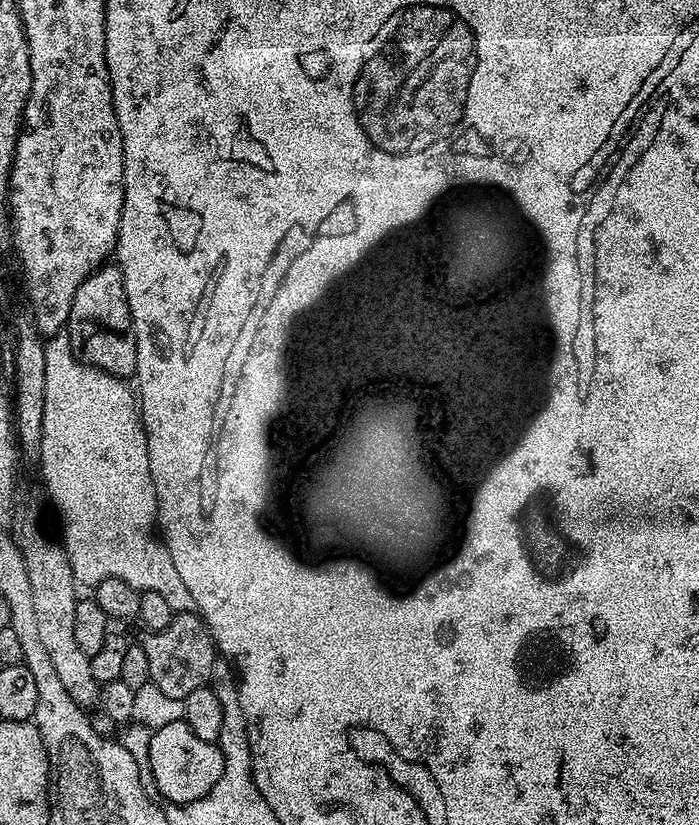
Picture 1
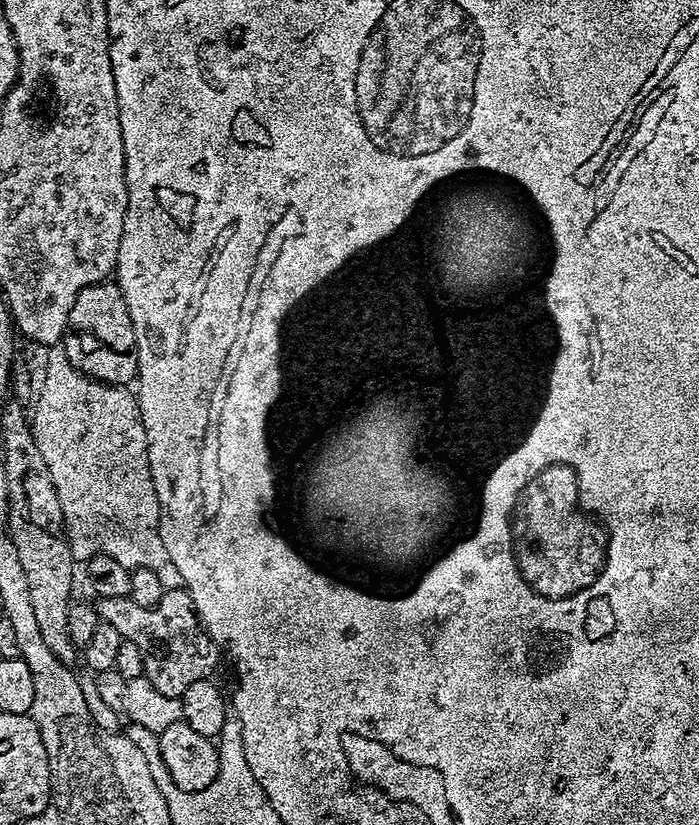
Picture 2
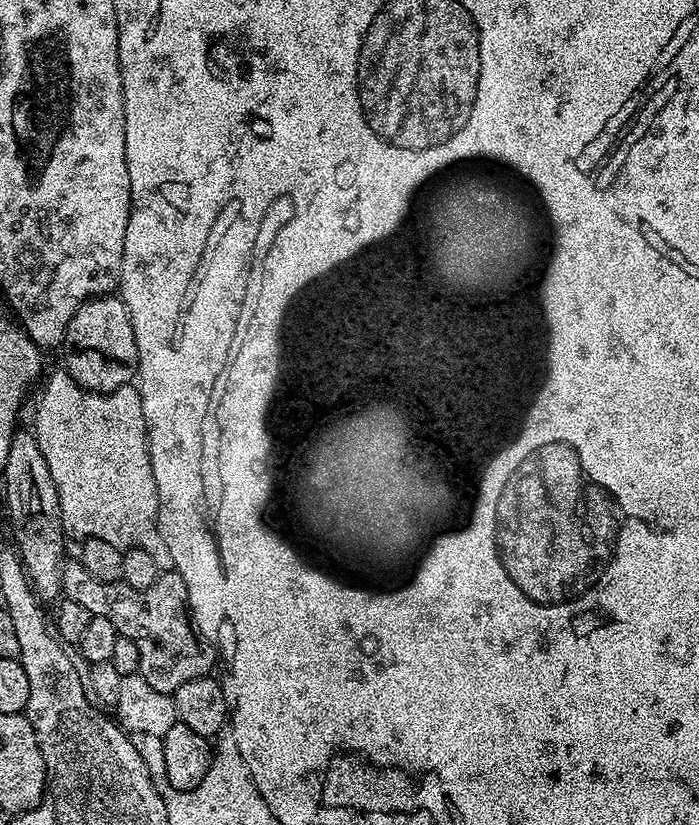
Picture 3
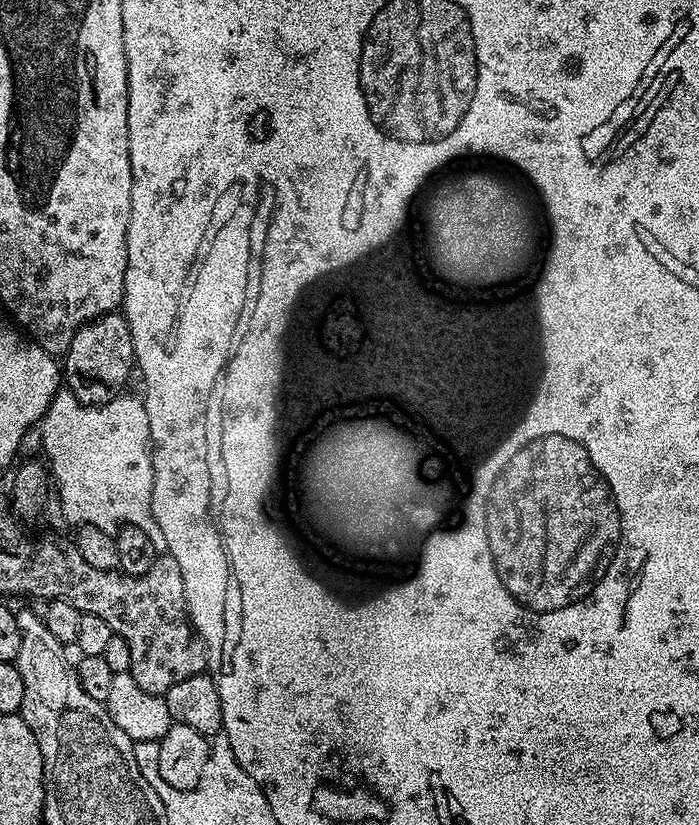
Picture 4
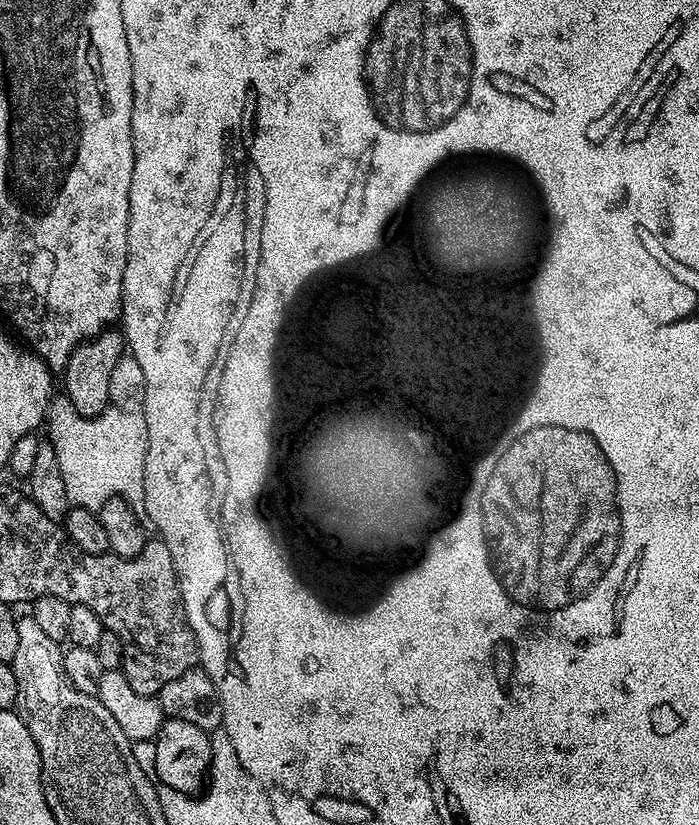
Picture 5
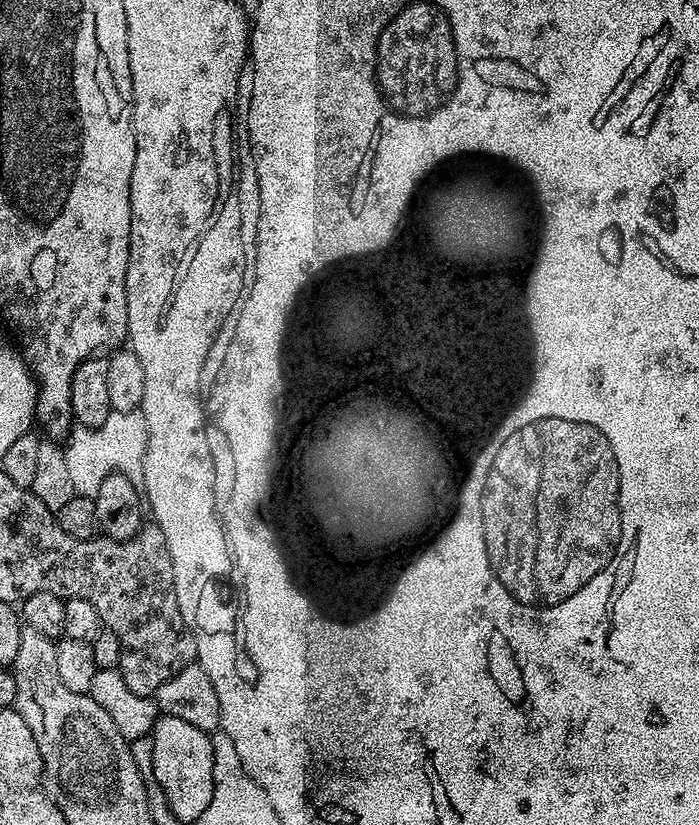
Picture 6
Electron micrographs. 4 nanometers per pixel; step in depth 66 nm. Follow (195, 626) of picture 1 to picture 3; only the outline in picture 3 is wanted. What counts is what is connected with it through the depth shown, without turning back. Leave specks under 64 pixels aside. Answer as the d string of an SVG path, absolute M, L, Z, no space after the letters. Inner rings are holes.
M79 562L65 563L63 569L60 587L67 599L78 602L78 606L86 606L91 616L110 618L120 635L138 642L138 675L146 678L154 690L171 694L182 682L202 678L213 671L217 653L211 643L199 644L201 641L188 607L186 582L182 582L176 571L161 571L146 590L134 590L123 582L102 582L94 578Z

